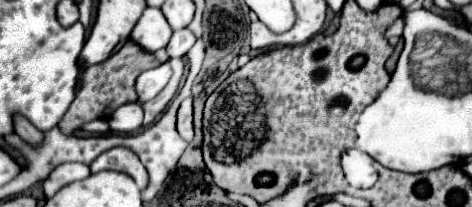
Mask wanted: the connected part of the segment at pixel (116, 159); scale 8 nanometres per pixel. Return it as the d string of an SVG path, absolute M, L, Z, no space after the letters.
M118 146L118 148L104 152L102 156L98 156L98 160L94 160L94 164L90 164L90 170L94 174L104 172L104 170L124 172L134 178L134 182L138 184L140 190L144 190L148 186L148 172L146 172L144 164L140 162L140 158L130 148Z

